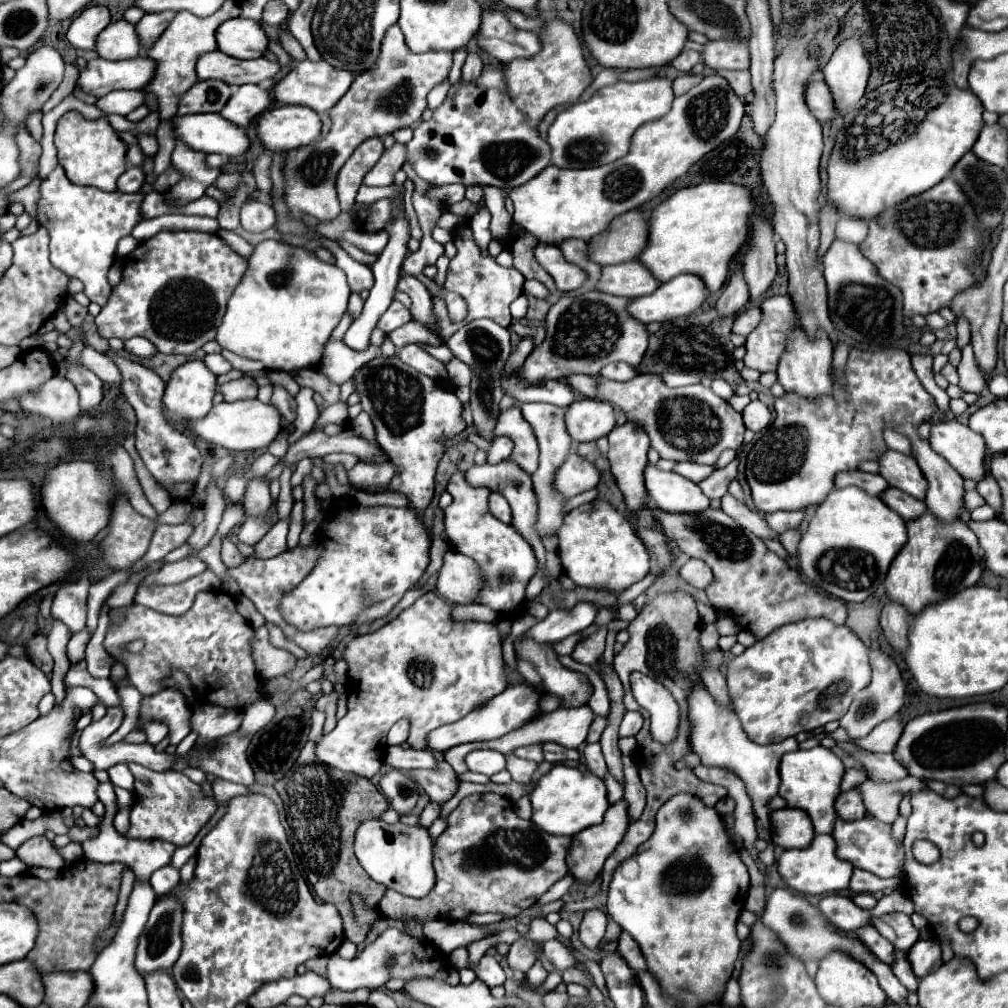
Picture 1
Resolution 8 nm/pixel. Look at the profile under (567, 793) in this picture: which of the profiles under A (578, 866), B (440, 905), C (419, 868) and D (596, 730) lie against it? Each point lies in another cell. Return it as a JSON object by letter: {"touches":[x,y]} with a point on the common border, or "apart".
{"A":{"touches":[592,824]},"B":{"touches":[548,832]},"C":"apart","D":"apart"}

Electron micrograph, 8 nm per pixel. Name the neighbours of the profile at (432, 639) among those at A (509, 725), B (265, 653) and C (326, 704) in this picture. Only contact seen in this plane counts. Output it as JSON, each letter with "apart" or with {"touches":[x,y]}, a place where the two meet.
{"A":{"touches":[463,716]},"B":"apart","C":{"touches":[331,729]}}

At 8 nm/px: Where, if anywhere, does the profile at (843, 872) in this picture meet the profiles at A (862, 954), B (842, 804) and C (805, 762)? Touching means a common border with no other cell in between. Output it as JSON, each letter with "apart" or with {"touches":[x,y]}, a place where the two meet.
{"A":{"touches":[798,893]},"B":"apart","C":{"touches":[823,833]}}

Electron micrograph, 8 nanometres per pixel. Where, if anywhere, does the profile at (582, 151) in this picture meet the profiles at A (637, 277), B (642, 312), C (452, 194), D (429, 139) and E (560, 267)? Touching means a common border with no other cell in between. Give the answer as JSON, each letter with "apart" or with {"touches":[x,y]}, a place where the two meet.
{"A":"apart","B":"apart","C":"apart","D":{"touches":[551,151]},"E":"apart"}

